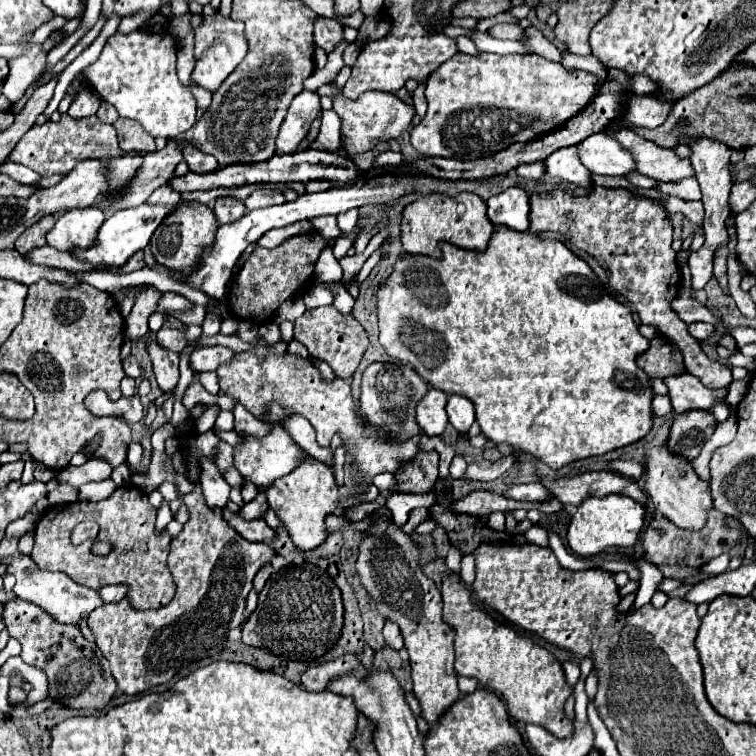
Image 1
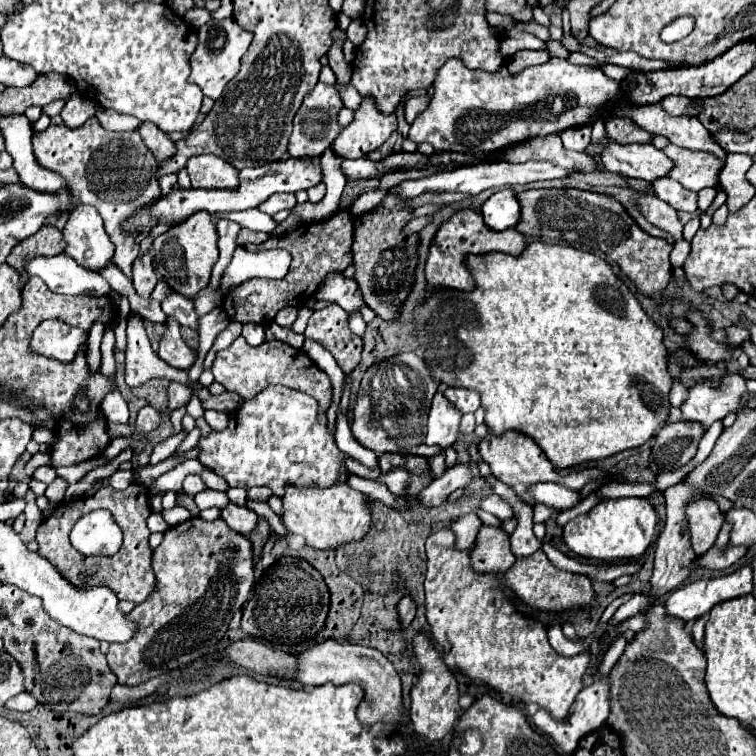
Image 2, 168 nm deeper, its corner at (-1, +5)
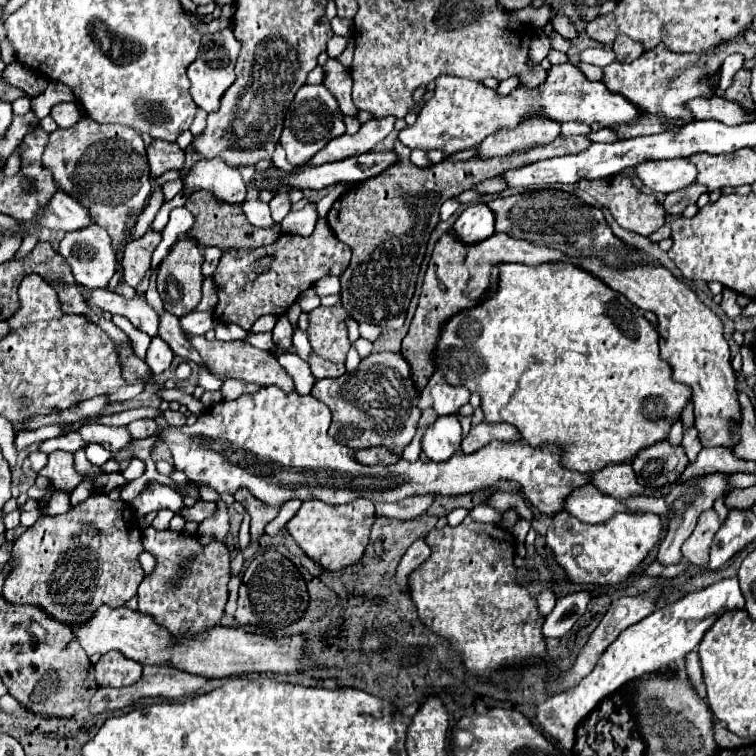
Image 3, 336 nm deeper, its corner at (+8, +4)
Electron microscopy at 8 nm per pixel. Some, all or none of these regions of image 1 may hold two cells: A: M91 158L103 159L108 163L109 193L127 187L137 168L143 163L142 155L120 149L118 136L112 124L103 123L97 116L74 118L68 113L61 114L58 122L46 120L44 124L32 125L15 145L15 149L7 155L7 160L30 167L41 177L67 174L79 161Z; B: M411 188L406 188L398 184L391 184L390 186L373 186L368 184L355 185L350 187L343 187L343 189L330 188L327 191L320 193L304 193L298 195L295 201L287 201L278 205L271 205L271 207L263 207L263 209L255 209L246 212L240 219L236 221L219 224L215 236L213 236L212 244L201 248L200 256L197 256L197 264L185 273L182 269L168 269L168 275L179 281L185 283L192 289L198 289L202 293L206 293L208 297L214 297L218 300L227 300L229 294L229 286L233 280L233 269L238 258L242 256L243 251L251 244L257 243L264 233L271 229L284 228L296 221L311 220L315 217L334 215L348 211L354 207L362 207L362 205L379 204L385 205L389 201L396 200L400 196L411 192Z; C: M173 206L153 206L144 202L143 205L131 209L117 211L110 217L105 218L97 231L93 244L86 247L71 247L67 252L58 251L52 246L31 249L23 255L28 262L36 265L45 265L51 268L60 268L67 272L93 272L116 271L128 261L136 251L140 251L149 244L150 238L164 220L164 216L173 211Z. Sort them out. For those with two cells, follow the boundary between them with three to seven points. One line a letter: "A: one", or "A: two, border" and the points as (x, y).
A: one
B: one
C: two, border (68, 251), (75, 258), (89, 262), (95, 269)

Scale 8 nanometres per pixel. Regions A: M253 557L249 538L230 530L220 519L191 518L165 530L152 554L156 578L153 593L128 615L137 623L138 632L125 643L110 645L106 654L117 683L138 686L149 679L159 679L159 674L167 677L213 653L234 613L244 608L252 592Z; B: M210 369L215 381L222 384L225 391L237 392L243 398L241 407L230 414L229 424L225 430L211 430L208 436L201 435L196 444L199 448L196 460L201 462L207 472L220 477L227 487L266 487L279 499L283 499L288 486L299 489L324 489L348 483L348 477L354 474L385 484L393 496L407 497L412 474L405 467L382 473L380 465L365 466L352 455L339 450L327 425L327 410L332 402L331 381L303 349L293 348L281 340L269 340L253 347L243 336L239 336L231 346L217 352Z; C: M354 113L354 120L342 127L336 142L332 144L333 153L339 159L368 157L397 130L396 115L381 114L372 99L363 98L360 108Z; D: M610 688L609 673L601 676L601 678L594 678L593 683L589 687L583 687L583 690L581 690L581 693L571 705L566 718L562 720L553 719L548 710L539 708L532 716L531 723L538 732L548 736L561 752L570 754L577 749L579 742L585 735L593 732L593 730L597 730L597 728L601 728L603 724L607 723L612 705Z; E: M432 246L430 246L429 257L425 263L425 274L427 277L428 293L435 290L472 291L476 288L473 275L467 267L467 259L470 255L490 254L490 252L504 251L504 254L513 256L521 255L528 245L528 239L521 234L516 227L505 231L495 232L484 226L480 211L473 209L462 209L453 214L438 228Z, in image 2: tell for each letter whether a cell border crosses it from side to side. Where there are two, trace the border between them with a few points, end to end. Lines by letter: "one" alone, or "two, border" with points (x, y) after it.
A: one
B: two, border (243, 401), (269, 385), (282, 384), (311, 395), (319, 407), (326, 411)
C: one
D: one
E: one

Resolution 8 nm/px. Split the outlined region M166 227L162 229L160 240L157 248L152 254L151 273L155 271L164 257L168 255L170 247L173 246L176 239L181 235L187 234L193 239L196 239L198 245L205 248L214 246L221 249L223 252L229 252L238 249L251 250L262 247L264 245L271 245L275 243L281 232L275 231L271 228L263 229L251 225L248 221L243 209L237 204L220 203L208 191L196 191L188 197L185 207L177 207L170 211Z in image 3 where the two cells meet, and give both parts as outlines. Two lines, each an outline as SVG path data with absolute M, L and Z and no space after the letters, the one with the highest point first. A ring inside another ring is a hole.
M196 191L188 197L185 205L186 209L195 216L195 223L189 229L187 235L196 239L198 245L205 248L214 246L223 252L229 252L238 249L251 250L271 245L275 243L281 232L271 228L263 229L251 225L243 209L237 204L220 203L208 191Z
M177 207L170 211L169 221L161 232L161 242L158 243L159 245L157 245L157 248L154 249L155 251L152 254L152 260L150 261L151 268L149 269L151 273L155 271L157 265L168 255L170 247L173 246L176 239L188 233L189 229L195 223L195 219L195 216L186 207Z

